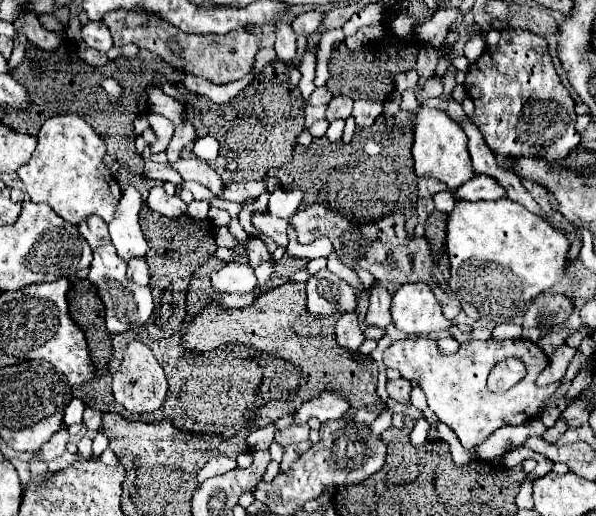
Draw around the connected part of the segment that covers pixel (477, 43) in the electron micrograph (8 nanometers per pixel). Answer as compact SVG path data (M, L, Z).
M476 33L476 35L470 35L470 39L468 39L466 47L464 47L464 55L468 57L468 61L470 61L470 63L474 63L474 61L482 55L482 51L484 51L484 49L486 49L484 33Z

